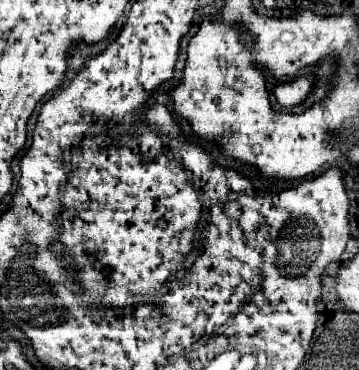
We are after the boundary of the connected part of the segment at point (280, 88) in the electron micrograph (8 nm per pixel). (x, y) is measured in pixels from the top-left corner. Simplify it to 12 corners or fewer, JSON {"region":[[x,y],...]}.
{"region":[[311,75],[275,87],[283,107],[299,105],[311,91]]}

